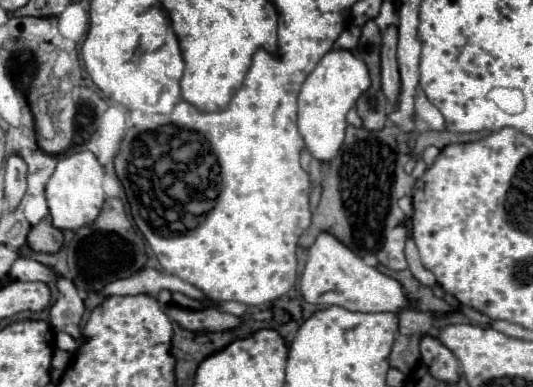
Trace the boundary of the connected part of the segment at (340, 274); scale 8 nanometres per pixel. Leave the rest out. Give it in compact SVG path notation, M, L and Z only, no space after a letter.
M320 233L314 245L308 249L308 261L304 267L304 281L300 279L300 293L304 283L304 301L312 305L338 305L348 311L390 311L398 313L410 299L402 285L376 267L366 265L334 235Z

